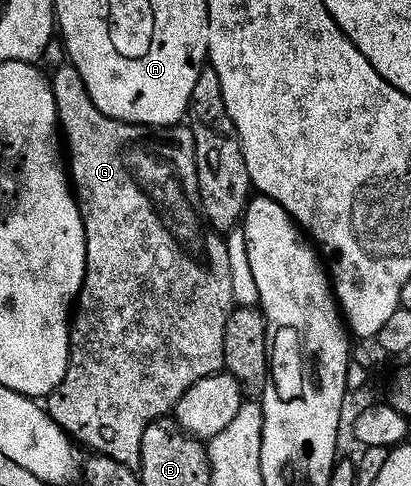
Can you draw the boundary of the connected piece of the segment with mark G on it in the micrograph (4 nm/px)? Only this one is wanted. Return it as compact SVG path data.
M63 64L50 74L54 104L56 105L56 121L62 131L62 142L66 147L66 169L70 175L70 185L80 204L80 215L84 225L86 240L86 268L84 283L80 286L79 295L74 303L74 313L70 318L68 332L68 367L62 380L46 396L46 411L68 435L77 443L89 446L89 451L105 454L118 464L139 467L142 452L142 432L155 418L165 417L175 411L176 401L194 384L194 380L202 380L202 376L221 373L224 365L224 333L226 320L234 309L232 289L230 288L230 256L228 243L217 231L208 225L200 209L200 189L196 175L196 141L192 135L192 127L188 124L177 124L159 129L150 126L139 126L133 122L114 120L114 116L106 116L90 100L90 92L86 92L86 84L82 84L82 76L78 76L78 68L71 64Z

